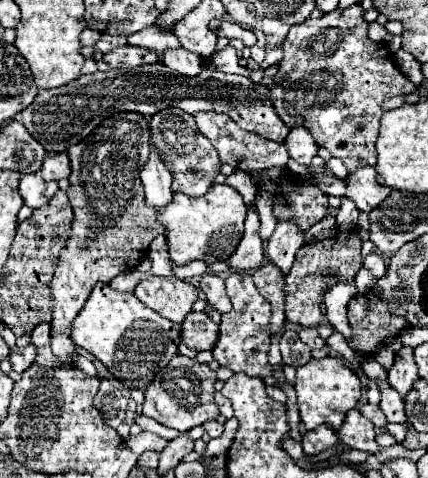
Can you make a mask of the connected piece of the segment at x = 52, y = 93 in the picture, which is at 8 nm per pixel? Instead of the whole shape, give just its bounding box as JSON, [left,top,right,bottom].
[21,61,291,153]

